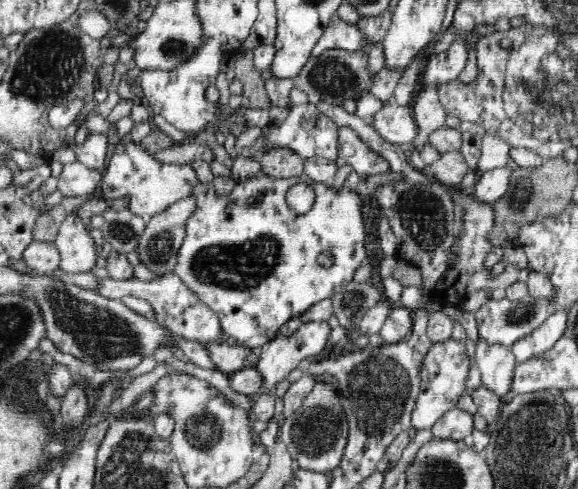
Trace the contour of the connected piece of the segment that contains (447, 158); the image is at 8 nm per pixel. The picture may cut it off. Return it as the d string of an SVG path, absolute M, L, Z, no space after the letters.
M460 150L440 154L440 159L427 167L432 177L446 187L460 185L468 169L469 165Z

